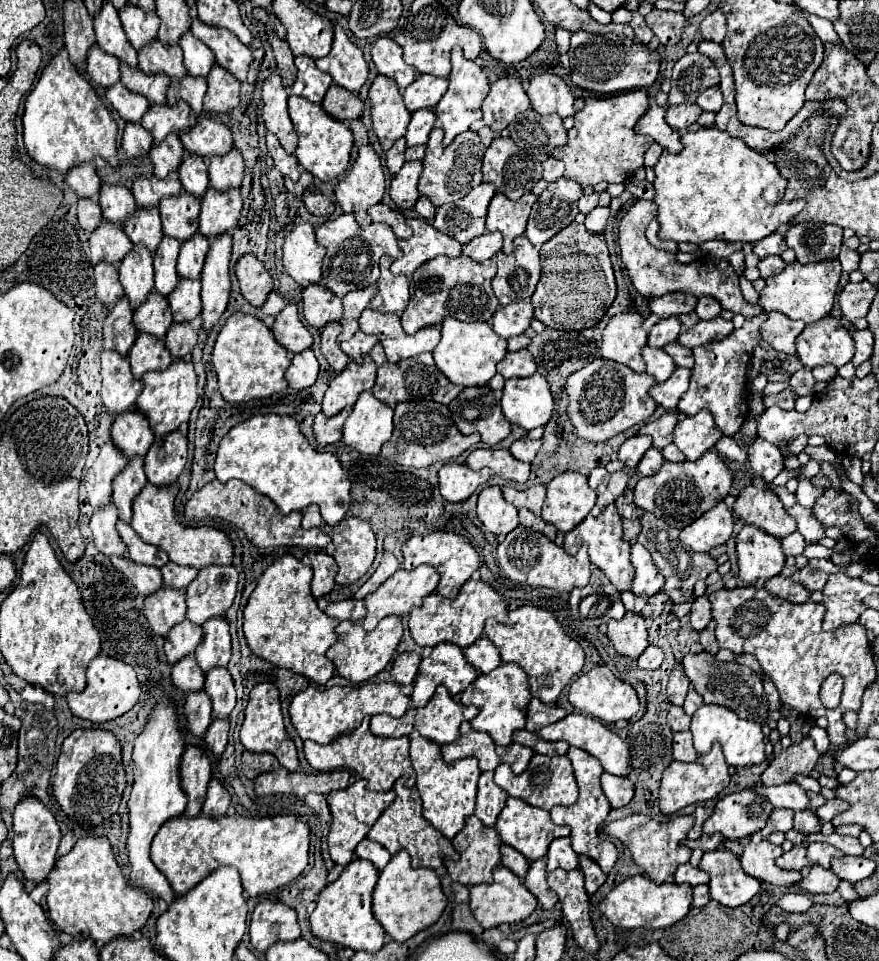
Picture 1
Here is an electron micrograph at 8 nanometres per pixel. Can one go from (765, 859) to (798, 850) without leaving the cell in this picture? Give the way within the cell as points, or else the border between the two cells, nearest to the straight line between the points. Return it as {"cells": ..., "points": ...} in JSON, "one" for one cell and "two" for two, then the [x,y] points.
{"cells":"two","points":[[784,853],[776,860],[776,864],[781,869],[787,871],[793,870],[800,872]]}

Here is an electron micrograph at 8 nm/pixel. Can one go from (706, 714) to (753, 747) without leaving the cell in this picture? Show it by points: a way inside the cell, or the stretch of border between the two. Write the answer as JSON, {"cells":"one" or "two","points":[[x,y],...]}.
{"cells":"one","points":[[726,731]]}

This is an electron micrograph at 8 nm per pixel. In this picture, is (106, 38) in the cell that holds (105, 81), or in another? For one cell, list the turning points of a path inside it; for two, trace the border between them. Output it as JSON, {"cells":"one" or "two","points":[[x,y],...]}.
{"cells":"two","points":[[96,46],[99,46],[103,51],[106,51],[108,54],[114,55],[117,59],[120,60],[120,62]]}

